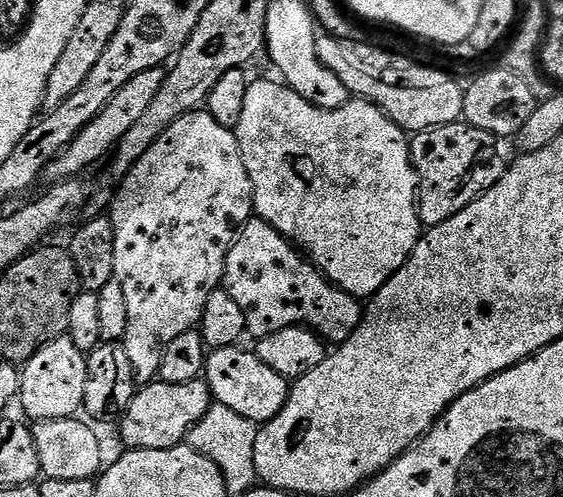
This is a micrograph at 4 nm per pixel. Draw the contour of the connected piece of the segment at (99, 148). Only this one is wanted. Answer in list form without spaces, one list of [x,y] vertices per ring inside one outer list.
[[[158,66],[154,69],[146,69],[146,73],[138,73],[138,77],[130,77],[130,81],[126,81],[126,85],[122,85],[122,89],[114,93],[106,109],[102,109],[102,113],[98,113],[98,117],[94,117],[94,121],[90,121],[90,125],[86,125],[86,129],[82,129],[78,137],[74,137],[74,141],[70,141],[70,145],[58,158],[50,161],[46,172],[47,178],[50,177],[49,180],[52,181],[71,179],[79,176],[81,174],[79,171],[94,166],[99,159],[107,160],[115,152],[122,137],[126,137],[132,126],[145,115],[147,107],[157,96],[158,89],[162,89],[165,74],[165,68]]]

